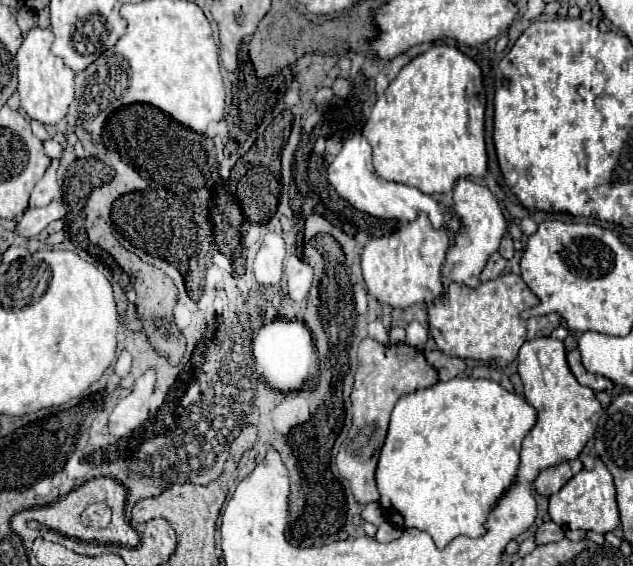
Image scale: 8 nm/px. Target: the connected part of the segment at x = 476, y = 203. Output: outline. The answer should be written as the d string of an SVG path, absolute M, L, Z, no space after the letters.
M460 178L454 186L454 214L460 218L462 228L452 234L452 244L450 250L446 252L446 262L442 266L442 276L448 278L450 282L456 282L460 286L468 288L478 288L480 274L488 262L488 258L498 250L500 240L506 232L506 222L502 216L502 210L498 206L498 200L494 194L482 186L476 184L468 178Z

